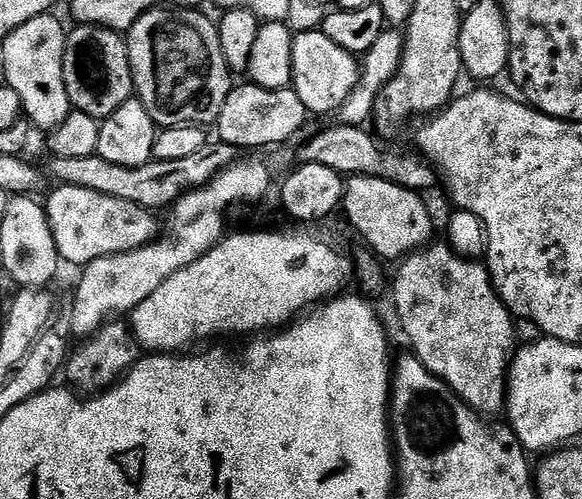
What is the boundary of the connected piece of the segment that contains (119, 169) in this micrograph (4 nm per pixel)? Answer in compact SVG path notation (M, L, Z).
M210 142L202 150L181 158L179 162L162 162L152 159L149 164L133 168L106 162L106 158L97 155L86 158L52 156L46 172L51 179L52 176L56 179L57 185L82 186L82 190L98 190L98 194L110 194L110 198L123 198L125 202L134 202L134 206L161 210L160 208L167 209L175 204L187 192L206 186L219 172L236 163L237 159L238 150L234 146Z

